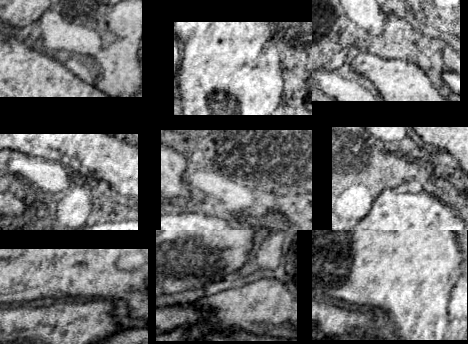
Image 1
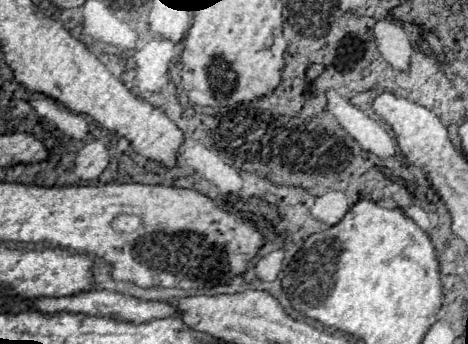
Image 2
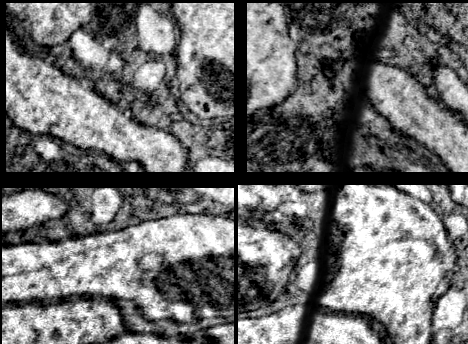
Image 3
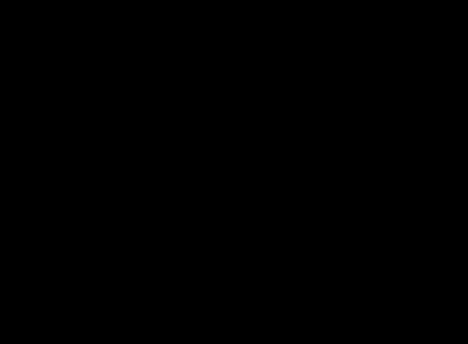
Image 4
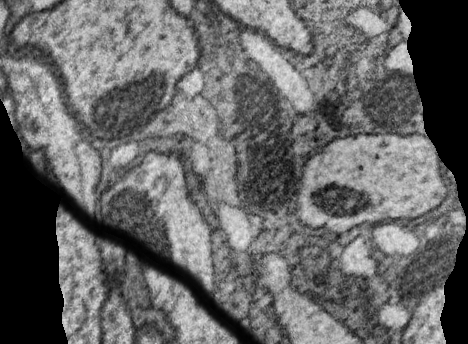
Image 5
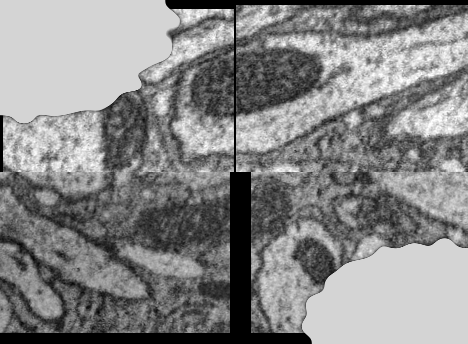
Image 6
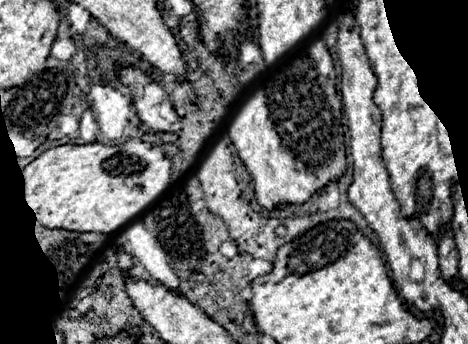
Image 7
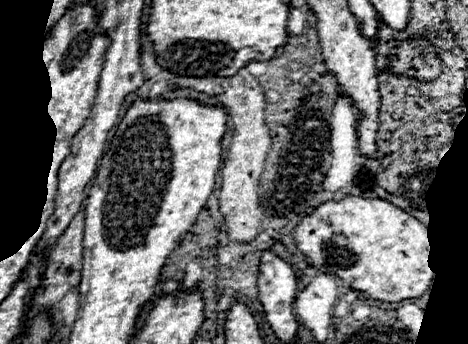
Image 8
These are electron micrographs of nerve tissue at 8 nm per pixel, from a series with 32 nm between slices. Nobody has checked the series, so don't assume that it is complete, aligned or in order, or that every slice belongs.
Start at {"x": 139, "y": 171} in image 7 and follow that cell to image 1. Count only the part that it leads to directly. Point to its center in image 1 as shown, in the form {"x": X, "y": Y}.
{"x": 229, "y": 77}

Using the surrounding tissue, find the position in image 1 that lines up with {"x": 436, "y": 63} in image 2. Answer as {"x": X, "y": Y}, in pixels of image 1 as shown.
{"x": 403, "y": 12}

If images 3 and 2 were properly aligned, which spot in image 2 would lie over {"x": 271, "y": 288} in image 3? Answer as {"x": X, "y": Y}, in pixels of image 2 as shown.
{"x": 232, "y": 270}

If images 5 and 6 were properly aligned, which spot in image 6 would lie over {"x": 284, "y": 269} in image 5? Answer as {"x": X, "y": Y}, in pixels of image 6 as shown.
{"x": 348, "y": 183}

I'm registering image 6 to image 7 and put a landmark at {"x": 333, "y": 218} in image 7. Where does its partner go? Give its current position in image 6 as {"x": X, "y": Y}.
{"x": 143, "y": 106}

